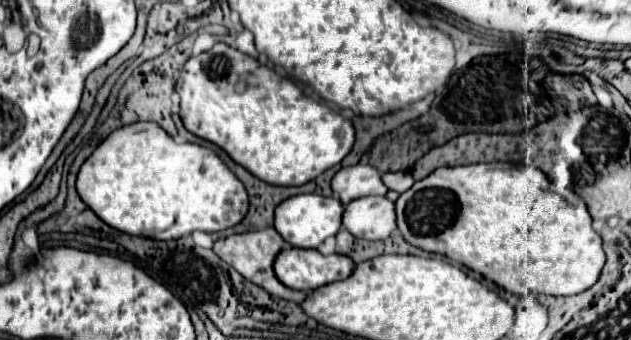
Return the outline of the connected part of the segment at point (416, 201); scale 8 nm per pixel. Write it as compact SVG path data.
M477 163L477 165L465 165L465 167L439 167L431 175L427 175L421 181L415 181L411 189L399 195L395 201L395 213L397 213L397 227L403 235L403 239L419 247L427 253L443 255L451 261L457 261L465 265L471 271L481 273L487 281L493 281L495 285L503 287L505 291L519 293L519 285L527 287L531 293L543 293L543 295L577 295L589 287L593 287L601 275L601 269L605 265L605 253L601 247L601 237L591 227L591 215L587 213L587 207L583 205L583 199L575 195L569 187L557 187L553 181L545 177L543 171L531 165L511 165L511 163Z

